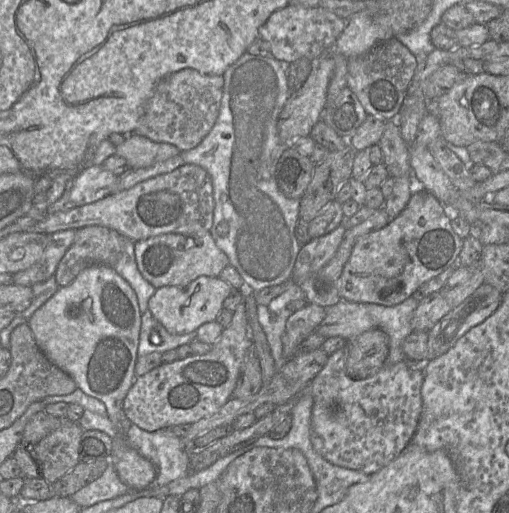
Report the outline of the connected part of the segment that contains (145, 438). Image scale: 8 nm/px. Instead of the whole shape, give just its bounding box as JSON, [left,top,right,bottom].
[125,424,190,489]

